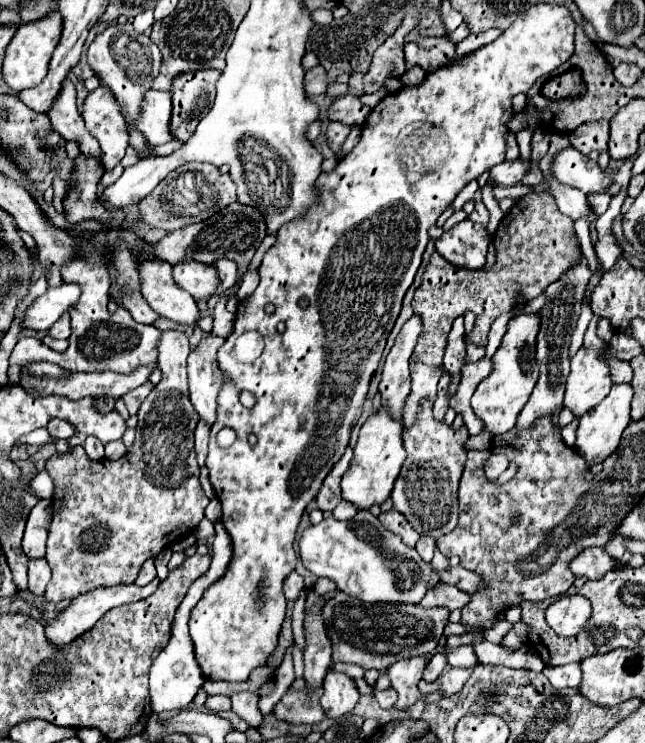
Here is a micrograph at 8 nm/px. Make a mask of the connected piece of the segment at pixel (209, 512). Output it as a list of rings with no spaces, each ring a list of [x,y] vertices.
[[[214,497],[210,500],[208,506],[205,509],[205,517],[215,523],[221,518],[221,515],[221,503],[217,497]]]

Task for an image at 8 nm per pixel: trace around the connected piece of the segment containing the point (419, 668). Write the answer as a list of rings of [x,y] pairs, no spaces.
[[[418,655],[410,659],[400,659],[386,669],[386,675],[392,681],[392,687],[398,691],[398,701],[396,701],[398,709],[406,709],[408,705],[420,699],[418,681],[422,679],[426,665],[428,665],[428,657]]]

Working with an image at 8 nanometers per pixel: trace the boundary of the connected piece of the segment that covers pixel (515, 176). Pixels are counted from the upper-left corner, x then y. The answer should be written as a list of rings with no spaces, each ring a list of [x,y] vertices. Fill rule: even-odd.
[[[520,159],[518,161],[504,161],[504,163],[494,165],[490,169],[490,179],[494,179],[498,185],[516,185],[522,181],[526,169],[528,167]]]

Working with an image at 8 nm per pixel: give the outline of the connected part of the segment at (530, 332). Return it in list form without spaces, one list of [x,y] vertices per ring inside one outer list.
[[[526,301],[514,305],[514,317],[508,321],[506,335],[502,337],[502,343],[492,357],[492,371],[472,395],[472,409],[484,421],[484,431],[490,435],[502,435],[514,427],[518,413],[526,405],[538,381],[538,363],[534,355],[536,335],[540,331],[540,313],[526,313],[526,305]]]

